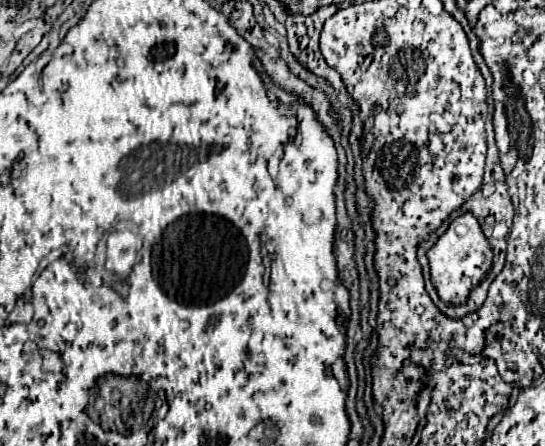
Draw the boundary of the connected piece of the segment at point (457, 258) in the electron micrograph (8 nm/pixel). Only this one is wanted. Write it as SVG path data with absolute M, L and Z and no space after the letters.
M467 212L451 222L447 232L437 240L437 244L427 252L427 256L429 256L429 264L431 264L433 284L439 292L439 296L445 302L461 304L467 300L471 288L475 284L479 284L479 280L483 280L483 276L491 268L493 252L491 252L491 246L481 232L479 222L475 220L475 216L471 216Z

